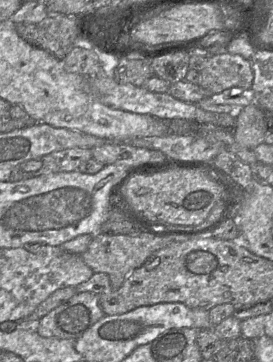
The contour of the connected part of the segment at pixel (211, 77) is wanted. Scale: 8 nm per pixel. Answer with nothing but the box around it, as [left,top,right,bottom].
[199,52,254,97]

